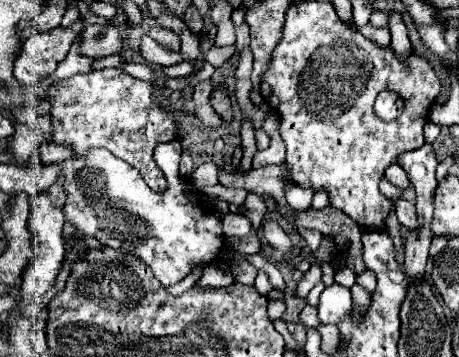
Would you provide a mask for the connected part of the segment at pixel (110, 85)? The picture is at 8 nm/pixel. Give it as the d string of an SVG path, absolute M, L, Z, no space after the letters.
M104 68L88 74L88 78L70 78L54 84L44 96L50 104L52 142L72 148L76 154L88 154L90 148L106 148L114 156L128 160L148 186L161 192L167 188L163 172L154 164L154 148L176 138L176 122L170 110L154 102L152 84L132 78L124 70Z

